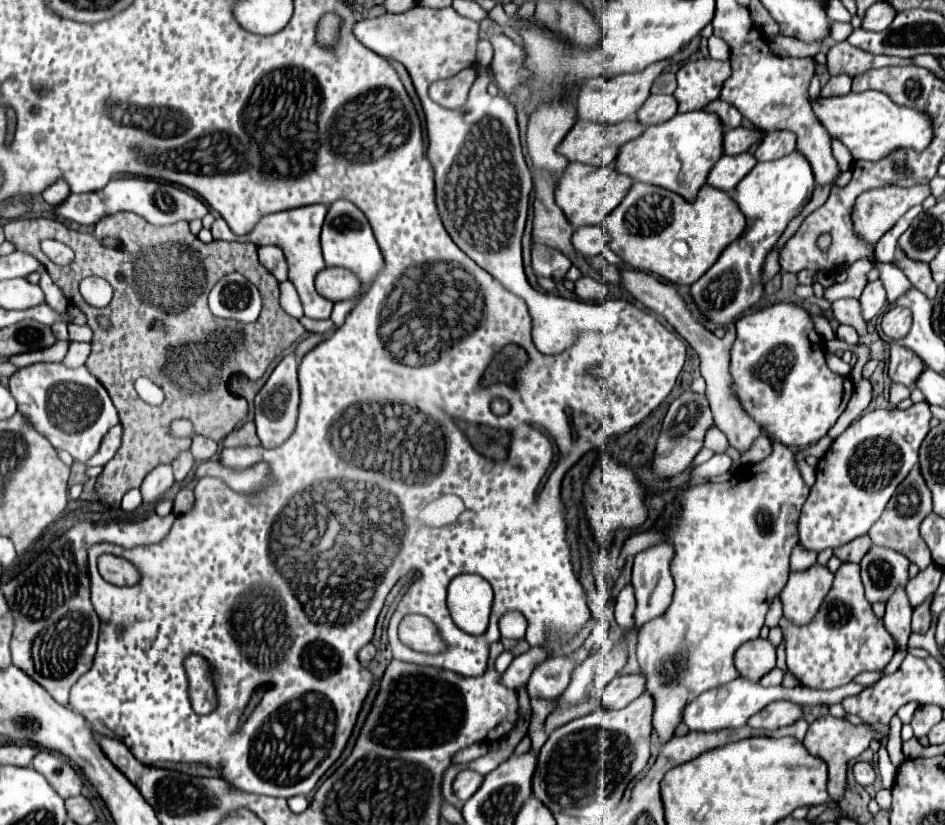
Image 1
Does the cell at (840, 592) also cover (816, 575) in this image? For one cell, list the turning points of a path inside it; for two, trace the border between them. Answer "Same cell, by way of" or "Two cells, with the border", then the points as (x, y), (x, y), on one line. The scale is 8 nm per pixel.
Two cells, with the border (783, 617), (793, 626), (803, 627), (811, 624), (819, 613), (829, 590), (831, 590), (834, 573)

